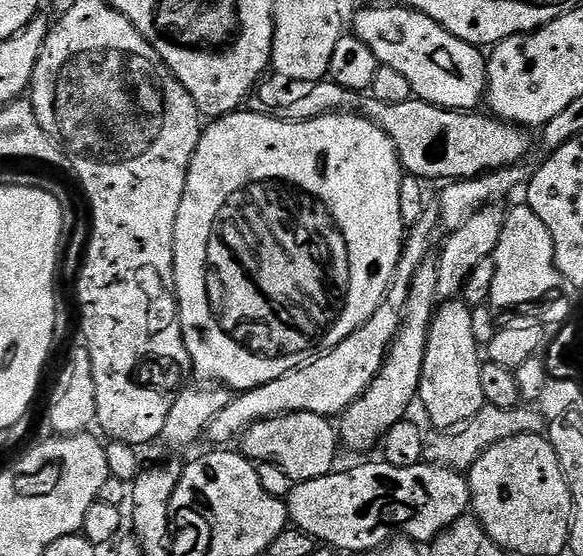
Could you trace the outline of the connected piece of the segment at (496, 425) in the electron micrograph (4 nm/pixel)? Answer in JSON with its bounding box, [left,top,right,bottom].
[424,404,548,471]

